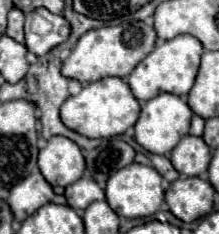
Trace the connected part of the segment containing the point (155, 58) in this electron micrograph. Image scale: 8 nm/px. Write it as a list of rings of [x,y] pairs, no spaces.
[[[179,34],[173,40],[165,40],[157,44],[155,50],[147,58],[143,58],[127,78],[127,84],[133,96],[139,102],[151,100],[153,96],[159,96],[161,92],[173,92],[177,96],[187,96],[195,82],[201,54],[203,54],[203,44],[191,34]]]

